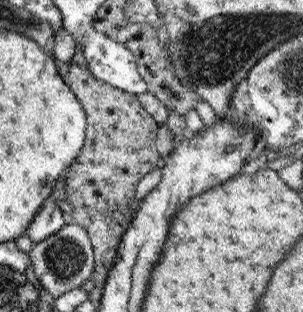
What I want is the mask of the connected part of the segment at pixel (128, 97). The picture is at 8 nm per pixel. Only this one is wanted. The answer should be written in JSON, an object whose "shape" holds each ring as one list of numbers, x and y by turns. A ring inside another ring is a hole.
{"shape":[[71,60,67,62,57,61,57,69,59,76,65,80,65,83,77,96,77,100,81,102,87,116,84,146,81,148,79,156,71,162,71,165,62,175,65,179,65,191,67,191,66,201,72,205,70,212,73,218,68,220,81,225,85,229,85,233,88,233,91,238,95,257,95,272,93,272,95,287,103,288,107,275,109,275,109,269,113,267,113,263,117,259,117,247,121,237,125,233,126,227,130,225,131,200,138,193,137,186,146,173,157,167,157,161,160,157,155,140,159,127,151,114,141,107,136,94,125,92,102,82,86,67]]}

